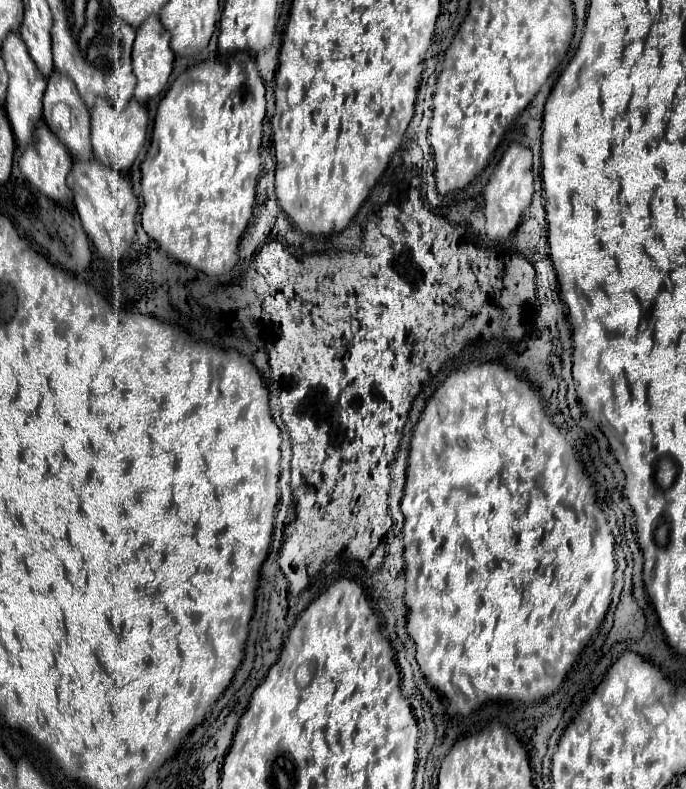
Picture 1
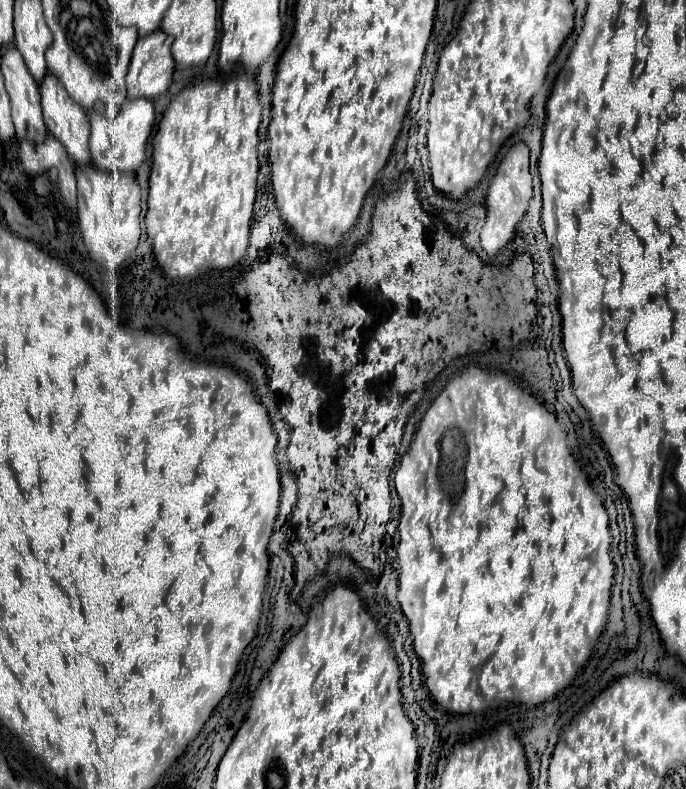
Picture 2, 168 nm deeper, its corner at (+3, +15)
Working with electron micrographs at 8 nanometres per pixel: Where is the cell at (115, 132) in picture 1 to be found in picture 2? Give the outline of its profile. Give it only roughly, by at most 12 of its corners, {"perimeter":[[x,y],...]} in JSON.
{"perimeter":[[126,100],[112,120],[90,112],[92,164],[136,172],[156,114]]}

